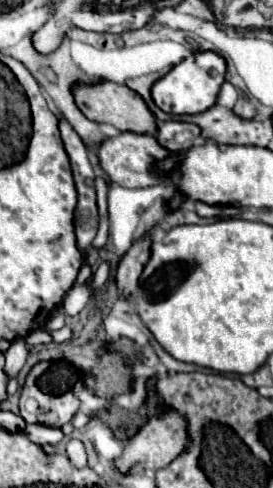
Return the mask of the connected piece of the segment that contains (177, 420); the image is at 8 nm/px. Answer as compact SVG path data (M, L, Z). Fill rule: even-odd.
M165 410L159 416L153 416L131 440L125 442L125 452L115 460L115 468L121 472L143 472L143 470L159 470L171 464L183 450L187 448L187 420L177 410Z

